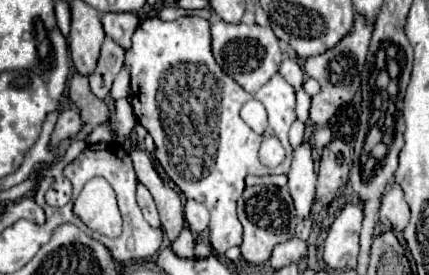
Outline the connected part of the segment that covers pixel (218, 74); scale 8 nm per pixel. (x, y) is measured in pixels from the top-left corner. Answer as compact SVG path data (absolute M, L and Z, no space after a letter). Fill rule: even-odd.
M154 17L154 19L142 21L138 25L134 37L132 37L132 49L126 51L126 67L128 67L130 77L132 77L128 99L132 103L132 109L134 109L138 123L154 137L154 143L156 143L154 157L160 161L160 165L164 167L168 177L182 189L182 193L188 199L194 199L194 201L208 207L210 217L212 217L210 219L210 243L218 255L224 255L230 247L242 243L242 225L240 225L238 215L236 215L236 201L242 197L246 175L260 175L260 177L262 175L286 175L290 169L292 147L288 143L288 131L290 131L292 123L296 121L294 89L284 81L284 77L280 73L276 73L256 95L246 93L234 79L230 79L216 65L214 55L210 51L210 23L202 17L178 17L174 21L160 21ZM168 71L172 71L172 97L174 97L174 101L172 101L172 109L164 111L160 107L160 101L158 101L158 109L156 109L156 89L160 89ZM252 97L256 97L268 111L266 135L276 135L288 151L286 161L282 165L278 165L276 169L268 169L260 163L258 149L262 143L262 135L254 133L238 115L240 107Z

